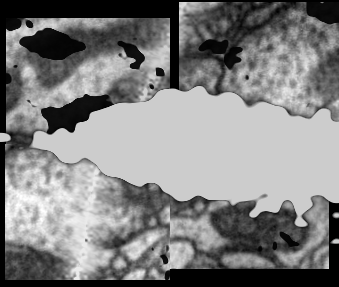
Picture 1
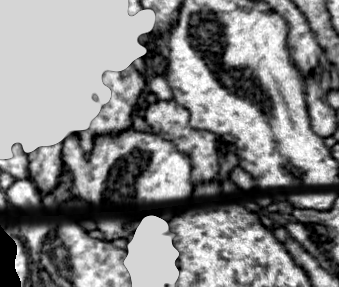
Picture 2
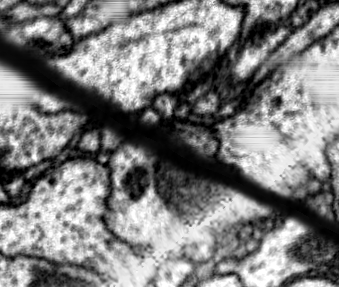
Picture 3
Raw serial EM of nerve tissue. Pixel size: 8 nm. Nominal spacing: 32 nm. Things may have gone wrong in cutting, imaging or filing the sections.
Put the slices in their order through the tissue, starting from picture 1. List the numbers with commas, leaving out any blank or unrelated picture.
1, 2, 3

